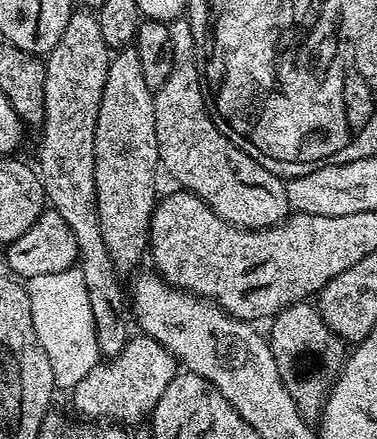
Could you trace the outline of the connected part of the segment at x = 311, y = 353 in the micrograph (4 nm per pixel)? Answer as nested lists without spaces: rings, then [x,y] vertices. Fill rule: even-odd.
[[[301,301],[278,312],[270,323],[270,344],[282,383],[289,390],[295,405],[306,420],[316,421],[332,392],[332,384],[343,368],[346,344],[324,324],[319,310],[310,304],[311,302]]]

